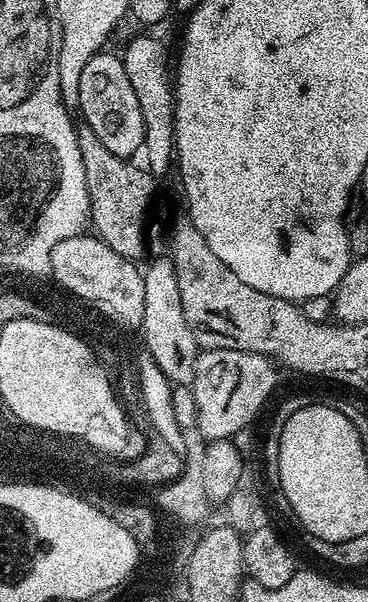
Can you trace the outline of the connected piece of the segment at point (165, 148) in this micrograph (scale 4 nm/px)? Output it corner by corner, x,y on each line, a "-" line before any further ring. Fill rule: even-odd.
134,36
126,44
126,49
120,52
124,62
124,70
128,73
128,82
136,93
136,103
140,106
140,114
144,118
144,142
142,152
146,161
144,167
151,176
161,178
166,171
171,171
176,160
174,150
174,77
172,75
172,56
166,53
166,48
154,36

